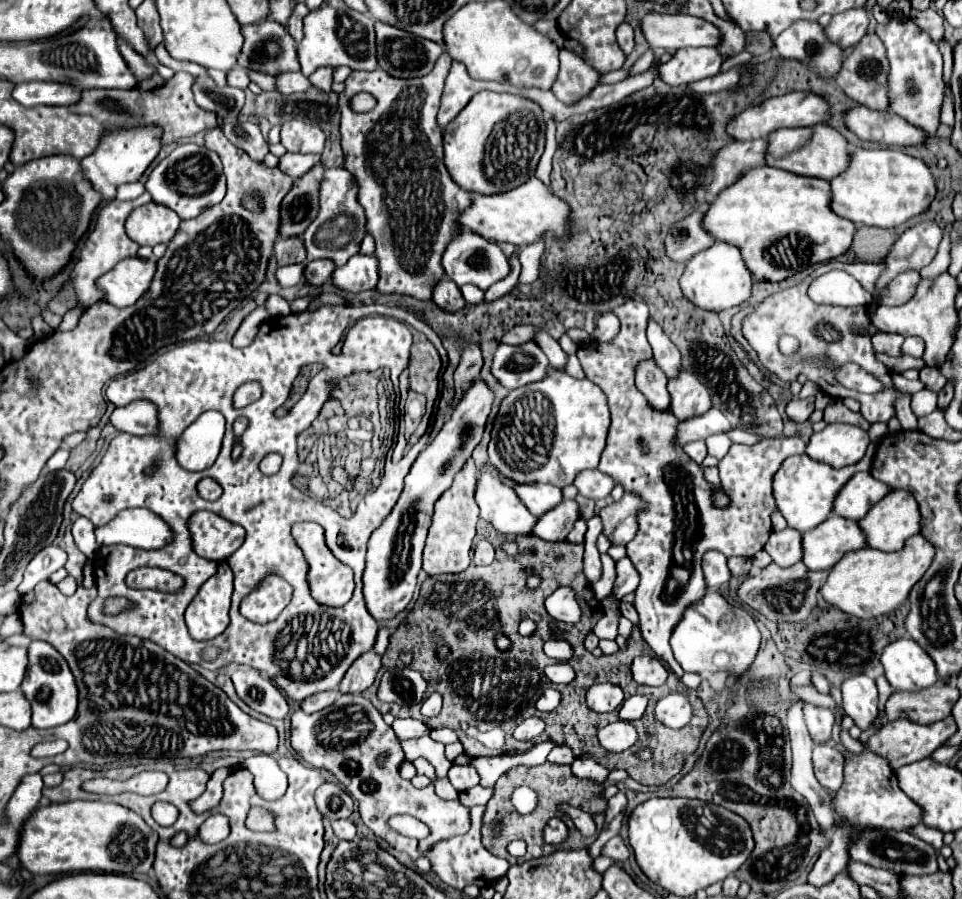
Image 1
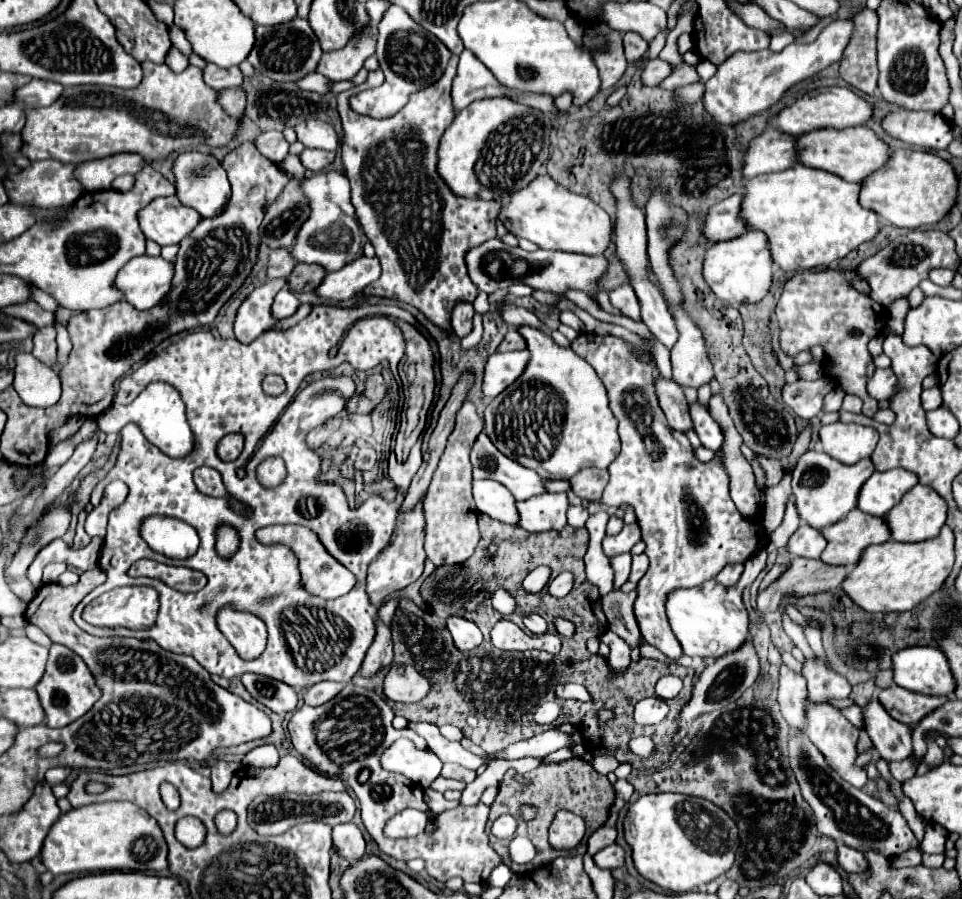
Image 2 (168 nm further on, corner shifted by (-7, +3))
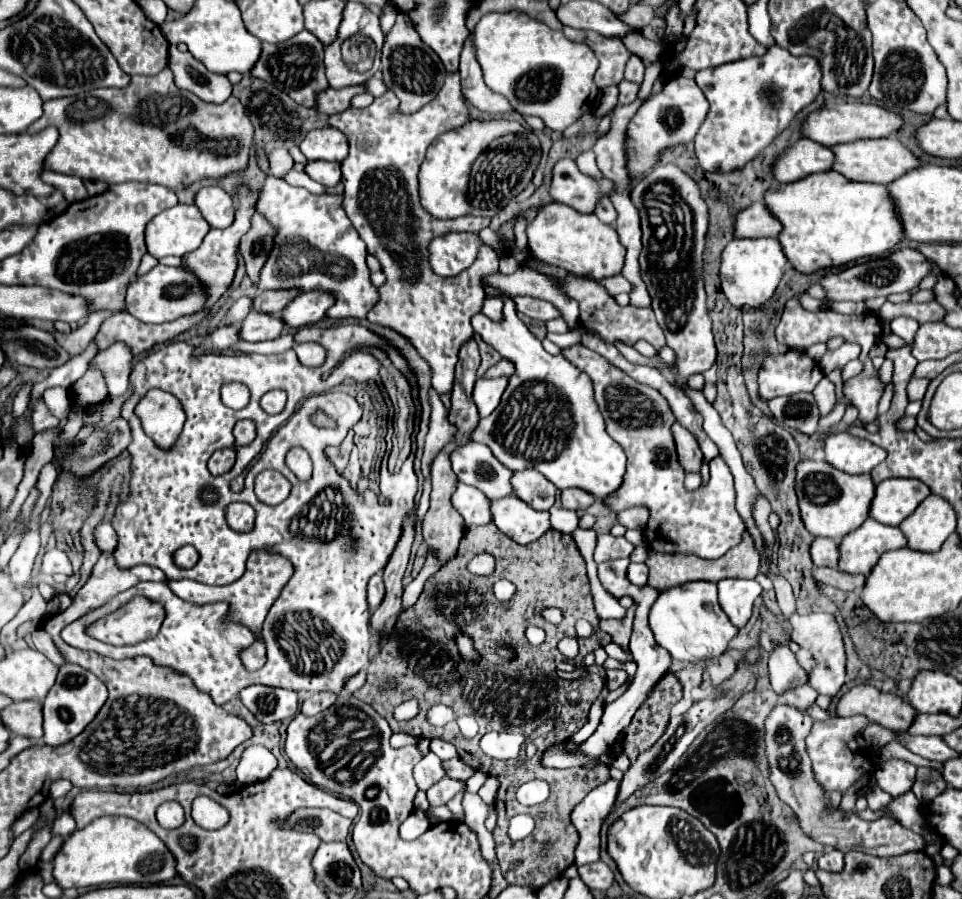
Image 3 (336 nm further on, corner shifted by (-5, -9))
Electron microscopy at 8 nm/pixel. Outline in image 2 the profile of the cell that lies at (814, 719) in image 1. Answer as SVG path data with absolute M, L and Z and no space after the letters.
M806 660L802 668L804 678L808 680L808 694L814 704L818 702L830 702L830 700L842 700L848 698L852 686L846 678L842 678L838 672L828 670L822 660L810 662Z

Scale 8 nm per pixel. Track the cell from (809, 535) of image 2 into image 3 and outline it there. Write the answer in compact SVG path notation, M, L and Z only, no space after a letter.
M816 538L812 542L810 554L816 566L836 566L840 560L840 542L834 538Z

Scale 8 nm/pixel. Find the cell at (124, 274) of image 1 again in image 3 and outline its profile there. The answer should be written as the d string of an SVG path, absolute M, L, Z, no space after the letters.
M158 264L146 276L136 278L126 292L126 310L138 318L140 322L148 324L162 324L172 322L180 316L188 316L200 312L206 306L206 290L198 284L198 278L186 268L168 268Z

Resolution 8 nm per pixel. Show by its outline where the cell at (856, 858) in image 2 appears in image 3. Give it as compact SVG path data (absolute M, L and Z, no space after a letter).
M828 850L818 858L818 868L828 872L840 872L844 866L844 854L840 850Z

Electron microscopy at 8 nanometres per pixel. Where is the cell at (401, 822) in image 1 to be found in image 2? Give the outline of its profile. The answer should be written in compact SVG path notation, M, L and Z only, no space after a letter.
M406 808L396 816L392 816L392 820L388 820L388 824L384 826L384 836L410 838L424 832L424 826L426 826L426 814L414 808Z

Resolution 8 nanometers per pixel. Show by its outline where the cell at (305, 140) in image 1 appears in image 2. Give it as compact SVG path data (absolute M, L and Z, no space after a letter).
M308 120L294 126L298 134L298 142L302 142L306 148L320 148L320 150L336 150L338 136L332 128L332 124L322 120Z

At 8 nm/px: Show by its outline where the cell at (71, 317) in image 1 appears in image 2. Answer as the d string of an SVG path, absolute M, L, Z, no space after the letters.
M44 326L34 334L34 356L38 356L38 360L42 360L44 364L52 366L52 362L56 360L56 330L52 326Z

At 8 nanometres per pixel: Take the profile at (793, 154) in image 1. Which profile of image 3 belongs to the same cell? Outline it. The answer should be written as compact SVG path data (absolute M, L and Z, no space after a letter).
M888 136L888 138L880 138L880 140L856 140L856 142L848 142L848 144L838 144L832 146L834 150L834 170L844 174L850 180L858 180L858 182L874 182L874 184L892 184L894 180L898 180L900 176L904 176L906 172L918 168L922 164L922 160L918 160L898 138Z

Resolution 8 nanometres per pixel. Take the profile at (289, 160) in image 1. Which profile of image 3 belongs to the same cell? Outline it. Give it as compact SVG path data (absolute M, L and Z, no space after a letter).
M308 162L306 174L324 186L336 186L342 178L340 162Z

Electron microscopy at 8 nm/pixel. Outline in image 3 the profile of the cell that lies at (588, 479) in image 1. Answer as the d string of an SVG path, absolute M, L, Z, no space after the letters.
M568 488L568 490L562 490L560 494L560 504L562 508L568 508L568 510L576 510L576 512L582 512L586 510L590 504L594 504L594 498L578 488Z

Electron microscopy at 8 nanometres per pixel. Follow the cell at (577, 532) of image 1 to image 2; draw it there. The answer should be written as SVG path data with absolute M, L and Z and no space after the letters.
M570 506L568 508L568 524L572 528L584 528L588 518L590 518L590 514L586 508L582 508L582 506Z

